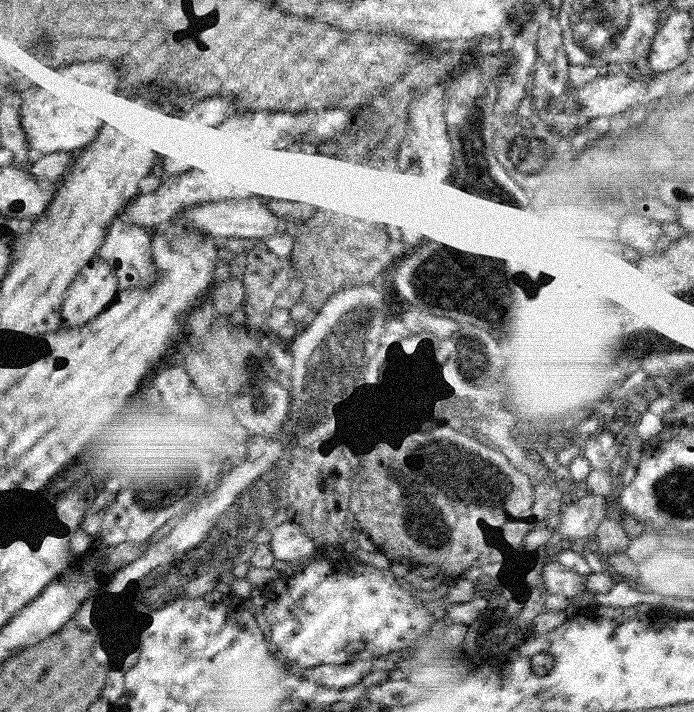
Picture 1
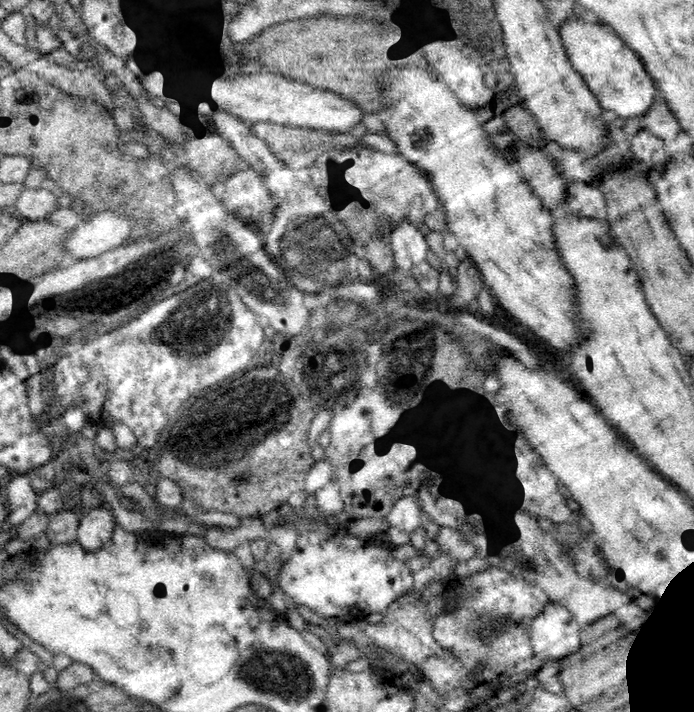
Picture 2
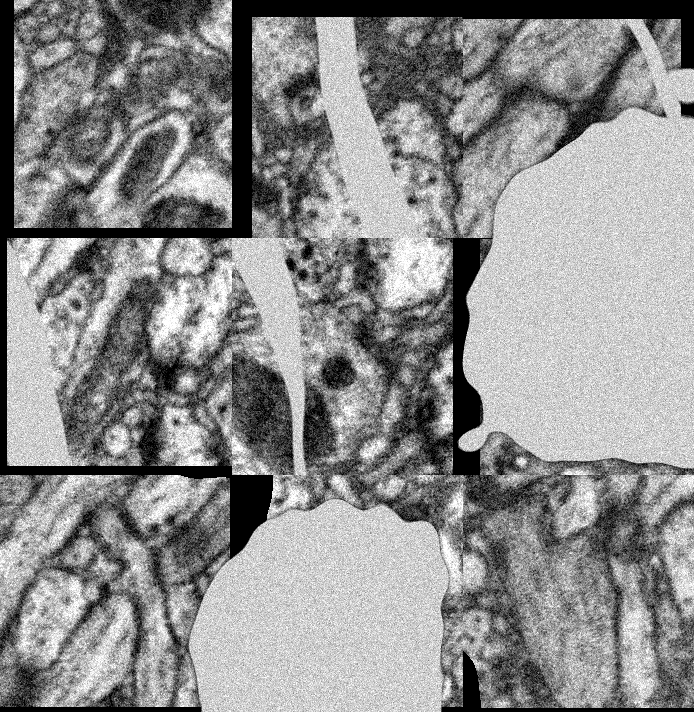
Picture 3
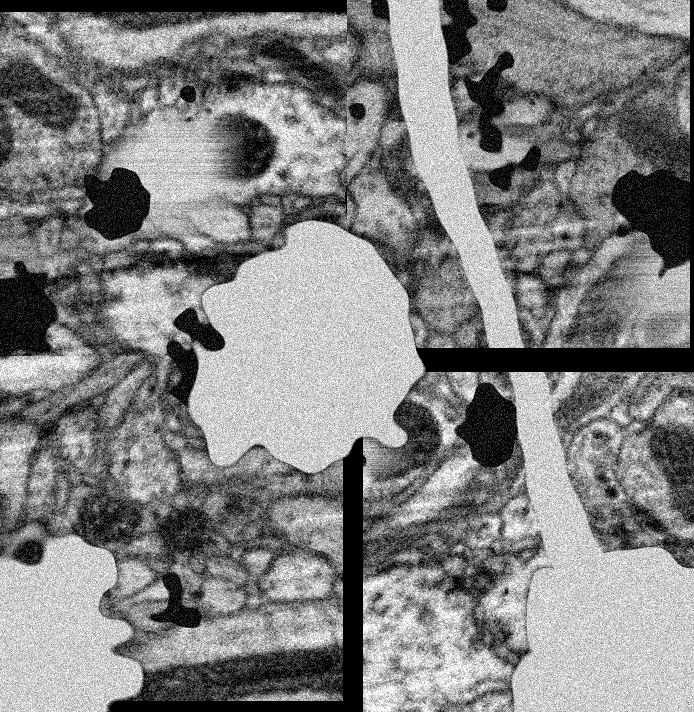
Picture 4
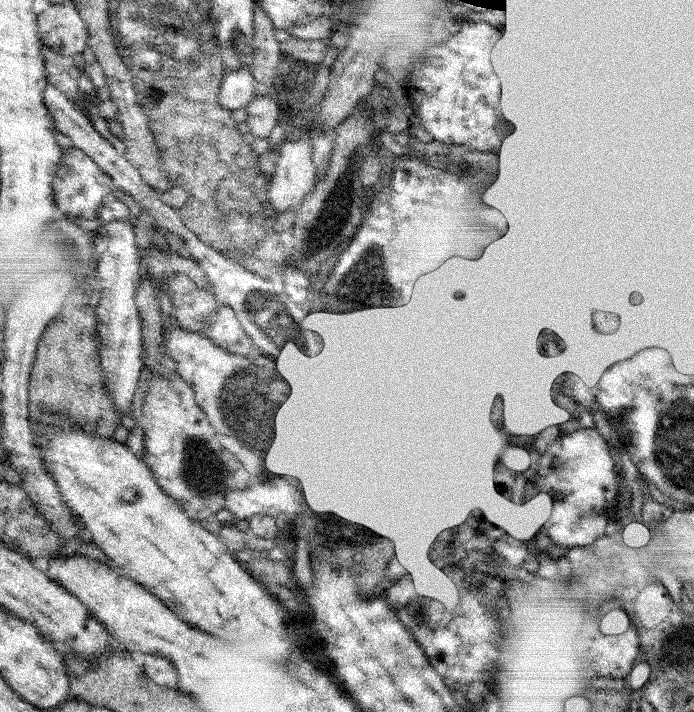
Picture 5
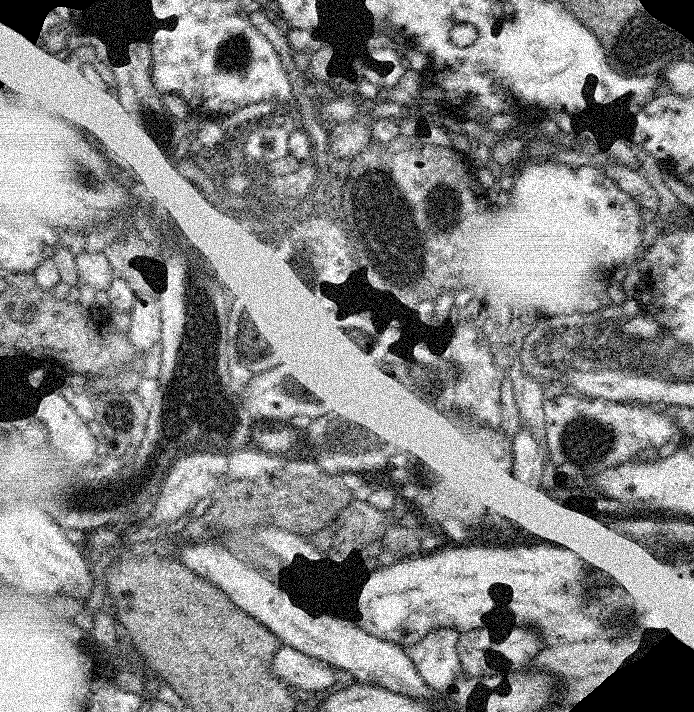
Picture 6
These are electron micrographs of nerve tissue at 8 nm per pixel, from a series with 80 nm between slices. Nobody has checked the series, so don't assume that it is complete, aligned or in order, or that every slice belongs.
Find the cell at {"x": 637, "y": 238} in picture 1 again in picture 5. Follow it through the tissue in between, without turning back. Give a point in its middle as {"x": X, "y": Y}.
{"x": 263, "y": 112}

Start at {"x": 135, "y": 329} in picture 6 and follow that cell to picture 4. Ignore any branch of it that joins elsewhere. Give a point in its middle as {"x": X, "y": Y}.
{"x": 126, "y": 578}

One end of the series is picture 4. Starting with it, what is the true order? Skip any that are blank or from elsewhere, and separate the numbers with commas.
4, 1, 6, 3, 2, 5

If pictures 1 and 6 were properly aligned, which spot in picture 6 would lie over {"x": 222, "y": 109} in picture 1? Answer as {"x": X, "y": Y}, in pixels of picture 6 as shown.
{"x": 303, "y": 669}

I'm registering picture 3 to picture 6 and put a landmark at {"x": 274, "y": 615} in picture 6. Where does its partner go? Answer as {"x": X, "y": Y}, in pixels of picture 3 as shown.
{"x": 616, "y": 540}

